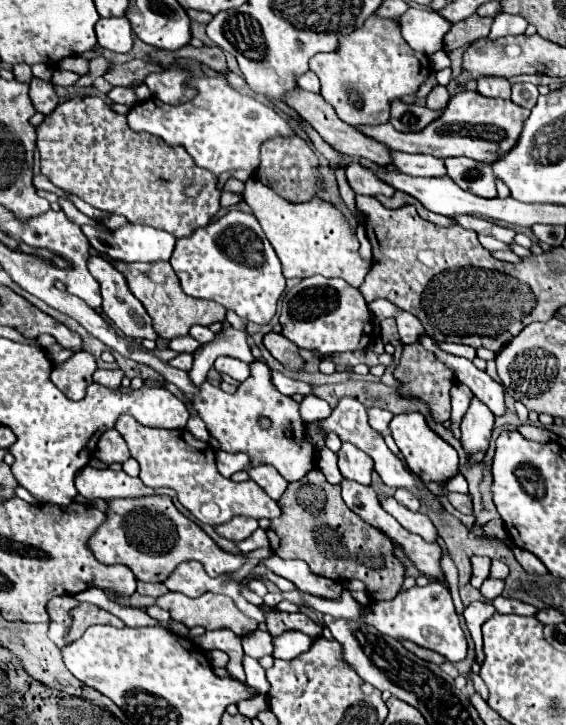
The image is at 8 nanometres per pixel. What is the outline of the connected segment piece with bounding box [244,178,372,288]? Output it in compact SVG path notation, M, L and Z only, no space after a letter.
M252 178L246 182L244 202L252 208L252 214L258 218L266 238L274 246L284 278L308 278L322 274L326 278L342 278L350 286L360 288L372 264L360 256L360 242L356 232L334 204L322 198L292 204Z

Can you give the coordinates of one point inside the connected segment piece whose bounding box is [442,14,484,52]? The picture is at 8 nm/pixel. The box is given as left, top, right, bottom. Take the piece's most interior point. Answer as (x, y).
(462, 33)

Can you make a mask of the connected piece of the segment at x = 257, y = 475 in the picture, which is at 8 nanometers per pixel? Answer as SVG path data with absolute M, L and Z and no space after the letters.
M270 466L252 468L252 470L248 470L248 474L250 474L250 480L254 480L272 500L278 500L288 486L282 480L282 476L278 476L278 472L274 472L274 468L270 468Z

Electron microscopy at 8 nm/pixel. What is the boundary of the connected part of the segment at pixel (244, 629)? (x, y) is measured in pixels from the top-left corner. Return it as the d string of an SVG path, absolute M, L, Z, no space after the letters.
M168 592L168 594L160 596L160 598L156 600L156 604L158 604L162 610L170 612L172 620L176 620L176 622L180 622L180 624L184 624L184 626L188 624L188 628L194 628L195 626L202 626L202 628L206 628L206 630L228 628L228 630L232 630L232 632L234 632L236 636L240 636L240 638L252 634L254 630L258 630L258 622L252 620L252 618L248 618L246 614L242 614L242 612L238 610L238 606L234 604L234 600L228 598L228 596L222 596L222 594L206 592L204 596L192 600L192 598L186 598L186 596L182 596L182 594L178 594L178 592Z

